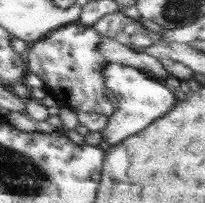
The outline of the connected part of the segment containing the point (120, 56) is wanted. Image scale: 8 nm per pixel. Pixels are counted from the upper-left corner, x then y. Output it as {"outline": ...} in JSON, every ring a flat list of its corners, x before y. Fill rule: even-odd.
{"outline":[[101,36,100,49,98,52,108,60,108,63,117,62,126,66,133,66,138,69,144,69,146,72,150,72,154,77,160,78,160,80,166,80,172,76,170,72,164,70,164,66,160,64,158,58,148,54,147,52,138,52,124,46,116,39]]}

